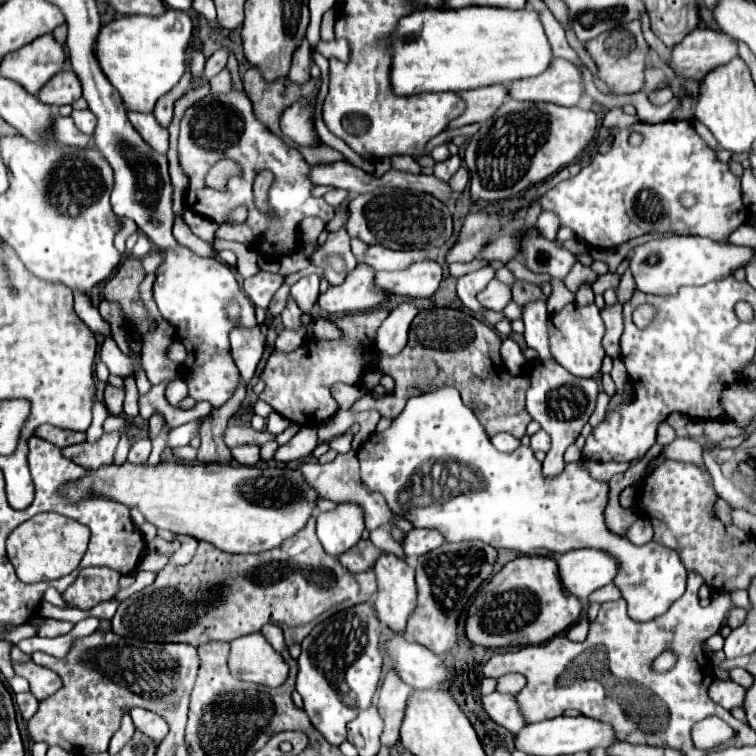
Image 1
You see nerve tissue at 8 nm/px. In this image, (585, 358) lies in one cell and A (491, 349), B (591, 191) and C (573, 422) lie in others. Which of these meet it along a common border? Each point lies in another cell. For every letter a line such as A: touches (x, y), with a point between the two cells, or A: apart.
A: apart
B: apart
C: touches (572, 373)

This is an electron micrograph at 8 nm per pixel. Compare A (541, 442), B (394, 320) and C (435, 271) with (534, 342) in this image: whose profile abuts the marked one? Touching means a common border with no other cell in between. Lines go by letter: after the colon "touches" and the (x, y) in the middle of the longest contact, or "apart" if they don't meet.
A: apart
B: apart
C: apart

